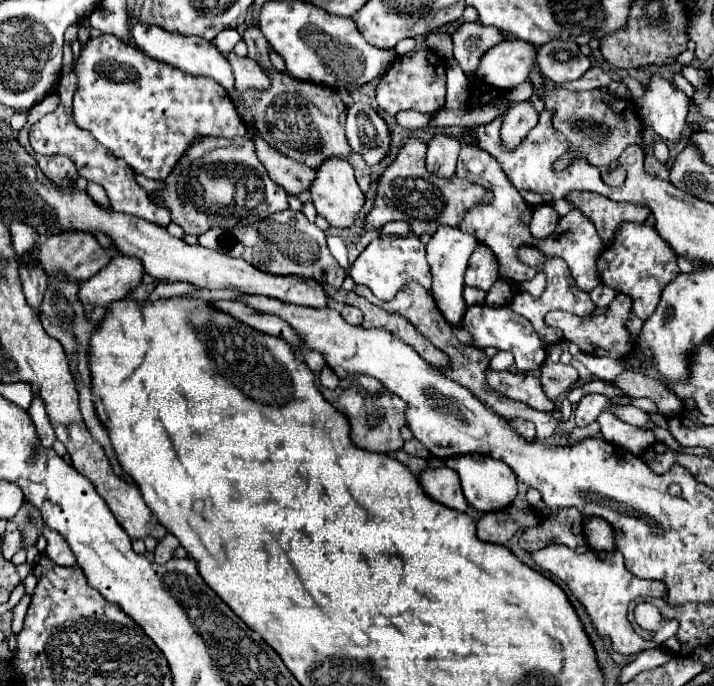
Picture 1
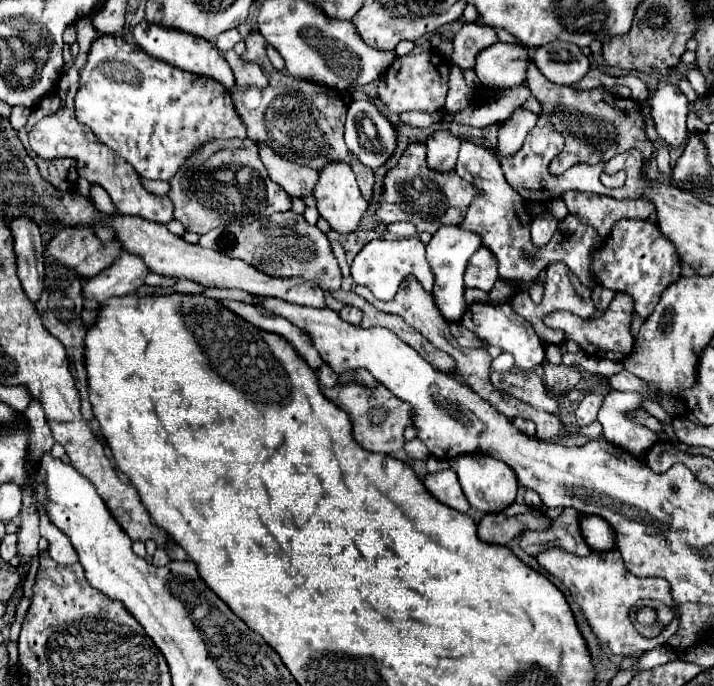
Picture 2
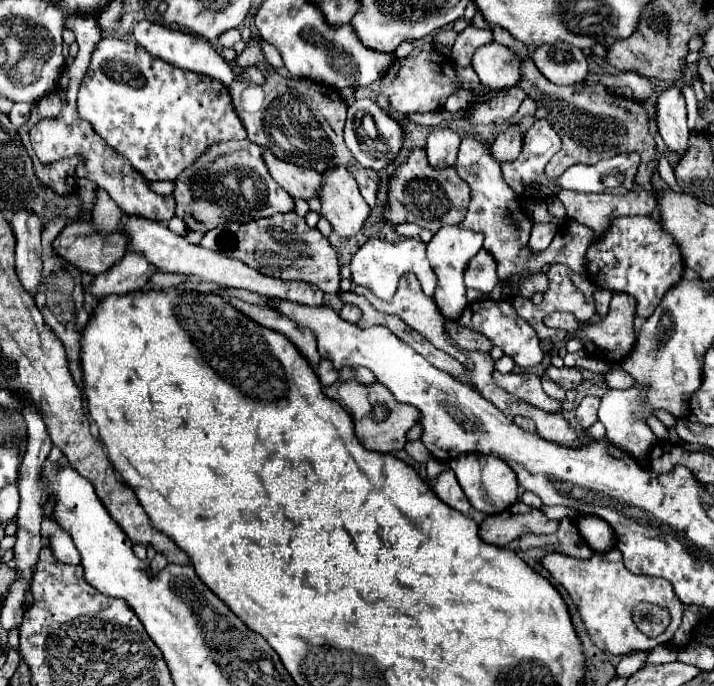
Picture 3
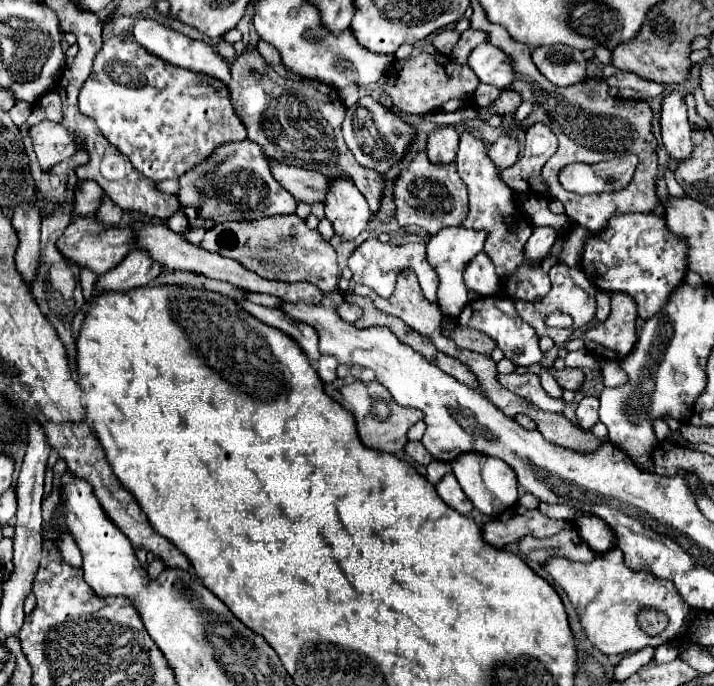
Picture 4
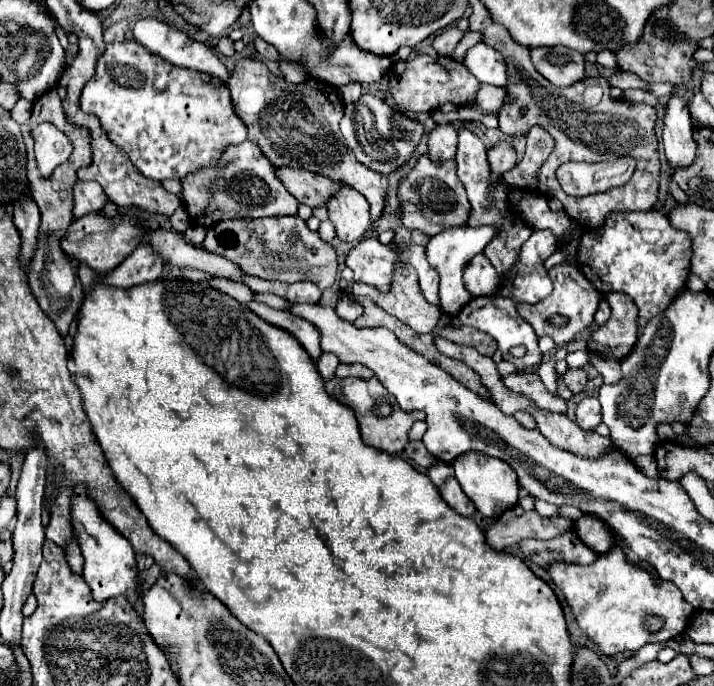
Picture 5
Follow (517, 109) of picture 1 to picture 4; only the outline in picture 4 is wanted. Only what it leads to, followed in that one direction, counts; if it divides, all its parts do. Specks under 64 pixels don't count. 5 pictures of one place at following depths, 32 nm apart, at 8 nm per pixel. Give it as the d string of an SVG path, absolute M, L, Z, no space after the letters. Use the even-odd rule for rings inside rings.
M502 134L488 150L488 156L492 158L492 164L496 164L498 170L510 168L518 160L518 144L514 134Z

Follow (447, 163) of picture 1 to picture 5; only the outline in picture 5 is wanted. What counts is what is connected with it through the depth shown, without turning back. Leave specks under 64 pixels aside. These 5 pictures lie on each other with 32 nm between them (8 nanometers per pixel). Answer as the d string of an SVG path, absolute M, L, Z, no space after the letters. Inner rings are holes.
M438 124L428 134L428 156L432 162L446 162L452 160L456 154L458 134L452 124Z

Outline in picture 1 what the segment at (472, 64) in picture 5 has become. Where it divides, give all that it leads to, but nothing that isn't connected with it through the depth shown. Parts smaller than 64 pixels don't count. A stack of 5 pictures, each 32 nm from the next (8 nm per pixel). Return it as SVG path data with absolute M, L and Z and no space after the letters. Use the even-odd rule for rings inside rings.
M512 38L512 40L504 40L504 42L492 46L488 52L482 54L476 76L488 86L494 86L498 90L510 90L528 78L528 72L534 64L536 64L536 48L532 44Z

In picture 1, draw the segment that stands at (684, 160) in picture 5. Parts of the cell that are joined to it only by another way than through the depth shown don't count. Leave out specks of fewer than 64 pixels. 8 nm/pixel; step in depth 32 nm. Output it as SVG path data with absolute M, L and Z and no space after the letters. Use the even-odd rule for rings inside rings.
M654 76L644 96L634 104L642 122L650 124L660 138L670 142L678 142L682 138L690 98L672 82Z

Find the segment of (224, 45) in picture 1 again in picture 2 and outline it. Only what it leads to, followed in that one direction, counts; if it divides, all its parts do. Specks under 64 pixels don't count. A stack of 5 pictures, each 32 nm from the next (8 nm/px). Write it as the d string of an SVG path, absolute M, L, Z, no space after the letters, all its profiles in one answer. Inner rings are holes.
M228 30L228 32L222 32L222 34L216 38L216 48L218 48L220 52L226 52L226 50L230 50L236 42L240 42L238 30Z

